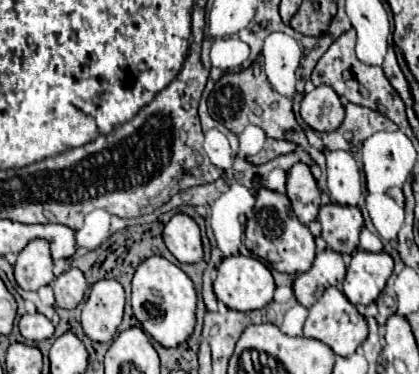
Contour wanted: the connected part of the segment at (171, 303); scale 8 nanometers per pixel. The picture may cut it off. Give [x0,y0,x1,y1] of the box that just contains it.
[132,256,196,348]

